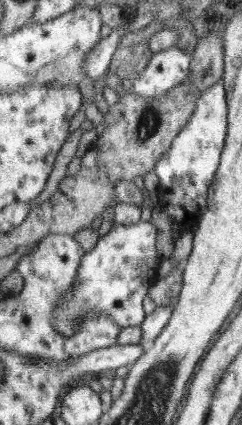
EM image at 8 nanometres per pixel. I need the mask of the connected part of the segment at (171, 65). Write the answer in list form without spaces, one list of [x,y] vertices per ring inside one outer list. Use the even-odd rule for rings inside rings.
[[[179,48],[154,53],[148,66],[133,80],[132,91],[146,98],[168,97],[190,74],[193,55]]]

